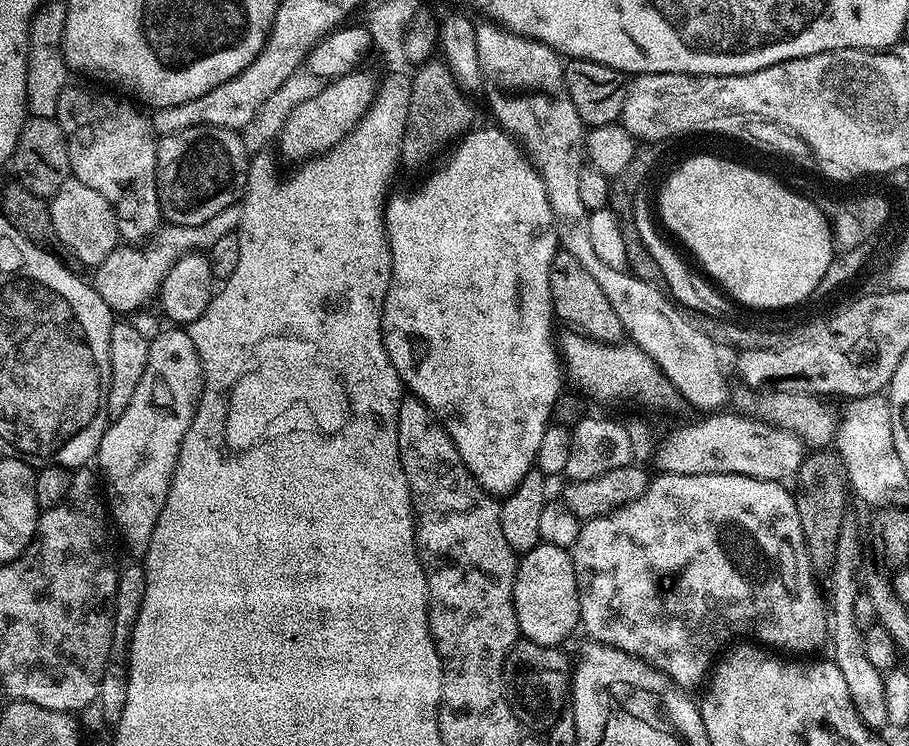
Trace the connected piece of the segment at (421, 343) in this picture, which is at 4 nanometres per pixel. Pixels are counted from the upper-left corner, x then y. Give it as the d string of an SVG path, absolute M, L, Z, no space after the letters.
M500 126L480 127L473 127L460 136L455 141L456 149L449 154L448 161L441 168L434 169L413 192L389 195L384 205L384 229L392 255L392 281L384 303L384 345L390 354L394 370L398 370L401 385L436 413L440 423L458 446L458 454L462 454L462 462L466 462L470 474L474 474L474 478L487 492L503 498L514 491L528 472L533 471L542 434L546 434L552 420L554 402L566 388L566 368L558 351L557 337L552 337L554 313L550 268L558 251L558 241L556 219L550 210L546 186L542 182L540 171L536 169L516 136Z

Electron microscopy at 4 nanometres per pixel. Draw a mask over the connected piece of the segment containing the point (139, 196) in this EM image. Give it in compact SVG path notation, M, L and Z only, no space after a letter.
M75 86L64 88L54 119L66 138L72 176L98 190L102 198L112 203L116 221L120 224L120 235L125 241L142 242L138 240L155 237L162 228L156 185L156 160L160 156L158 133L151 119L143 116L131 99L121 98L108 90L100 91L104 92Z

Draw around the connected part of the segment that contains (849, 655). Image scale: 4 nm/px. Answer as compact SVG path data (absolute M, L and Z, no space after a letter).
M851 530L841 532L836 543L836 558L828 576L828 592L826 588L826 608L830 613L830 659L842 670L842 678L846 682L846 690L850 690L850 702L861 722L871 730L889 727L887 718L885 673L866 659L866 646L862 629L856 625L854 618L854 602L862 594L862 584L856 580L856 571L860 568L860 540Z

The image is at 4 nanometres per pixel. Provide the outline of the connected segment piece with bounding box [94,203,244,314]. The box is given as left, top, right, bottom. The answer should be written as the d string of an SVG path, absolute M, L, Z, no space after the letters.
M239 203L226 206L226 210L214 214L214 218L206 218L198 226L178 226L173 224L163 229L159 237L160 245L153 252L142 252L138 246L118 246L101 264L95 265L96 280L94 287L98 295L108 303L113 313L131 314L143 309L148 299L155 297L160 291L160 283L166 278L170 266L178 262L188 252L207 250L214 246L225 234L236 232L242 222L243 207Z

